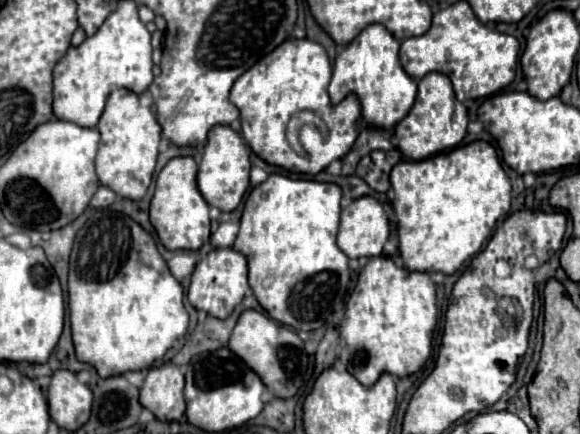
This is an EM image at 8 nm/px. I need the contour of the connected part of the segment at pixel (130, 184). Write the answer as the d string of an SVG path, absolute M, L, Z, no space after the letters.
M118 88L106 100L106 108L96 128L102 134L96 156L96 172L100 182L104 186L110 186L122 198L142 200L152 182L158 146L162 140L162 128L156 120L156 112L150 106L142 106L136 92Z

